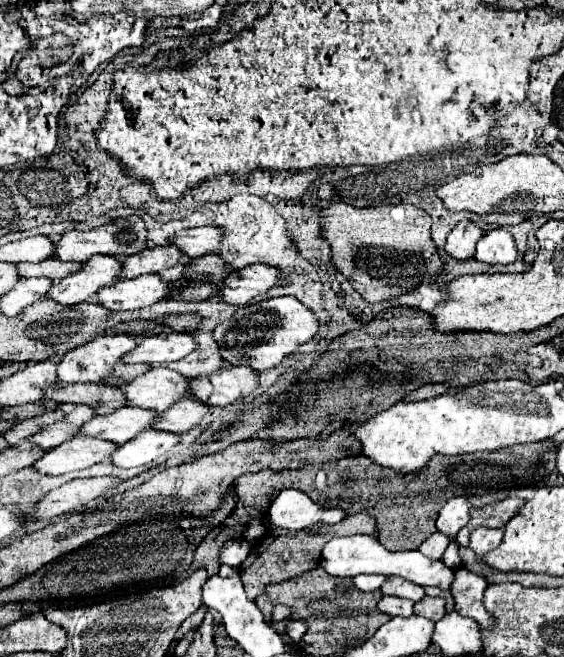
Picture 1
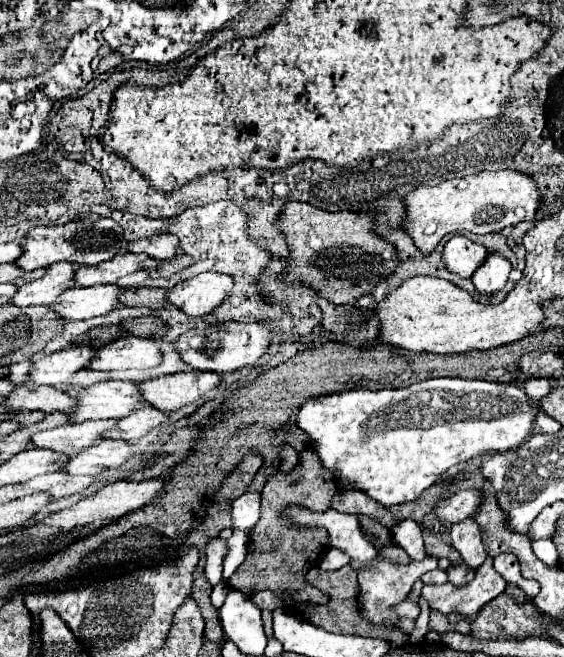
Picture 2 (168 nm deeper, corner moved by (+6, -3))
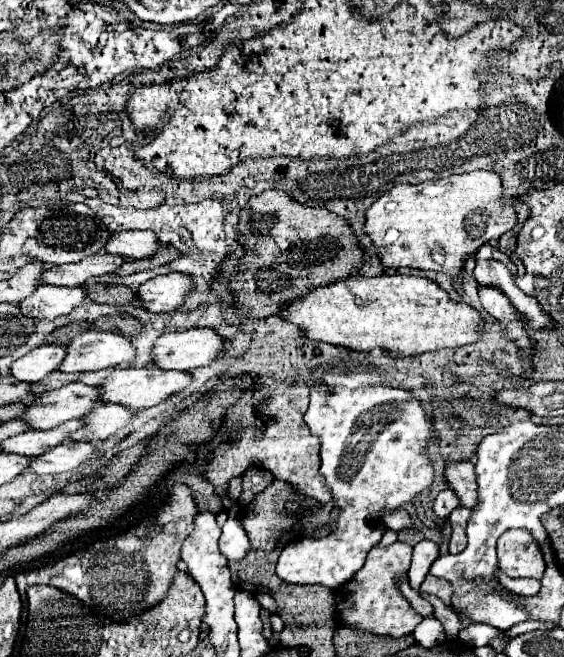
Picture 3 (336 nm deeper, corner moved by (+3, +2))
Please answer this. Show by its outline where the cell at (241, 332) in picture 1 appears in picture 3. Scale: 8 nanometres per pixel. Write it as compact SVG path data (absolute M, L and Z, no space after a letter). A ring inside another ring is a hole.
M214 328L168 332L156 340L154 362L164 370L192 370L216 362L228 344Z

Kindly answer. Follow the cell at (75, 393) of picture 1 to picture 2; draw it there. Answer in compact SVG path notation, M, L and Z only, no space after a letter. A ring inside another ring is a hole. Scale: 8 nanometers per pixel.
M35 383L17 385L5 399L5 405L13 411L43 411L43 413L69 413L75 405L73 397L55 387L41 387Z

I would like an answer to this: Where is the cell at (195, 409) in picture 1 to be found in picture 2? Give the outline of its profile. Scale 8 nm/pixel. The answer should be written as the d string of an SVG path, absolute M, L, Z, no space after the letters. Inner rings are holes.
M145 405L143 409L135 409L135 413L129 413L129 417L123 417L117 421L117 425L113 429L109 429L105 433L105 439L123 439L123 441L133 441L139 439L143 435L147 435L147 431L159 423L167 421L167 413L153 409L149 405Z

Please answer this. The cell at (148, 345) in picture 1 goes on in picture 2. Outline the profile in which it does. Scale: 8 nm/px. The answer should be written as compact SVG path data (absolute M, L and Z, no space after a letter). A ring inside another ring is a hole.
M125 335L115 339L113 343L107 343L103 347L97 349L97 357L93 357L93 361L89 361L89 367L85 369L93 369L93 371L125 371L125 369L153 369L161 363L161 353L159 353L159 345L153 339L145 339L145 337L135 337L135 335Z

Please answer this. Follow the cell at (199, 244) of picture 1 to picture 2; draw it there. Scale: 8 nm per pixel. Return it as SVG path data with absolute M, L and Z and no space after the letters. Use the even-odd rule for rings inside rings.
M153 235L141 241L129 241L127 251L131 253L145 253L157 261L171 259L179 253L179 241L173 235Z

